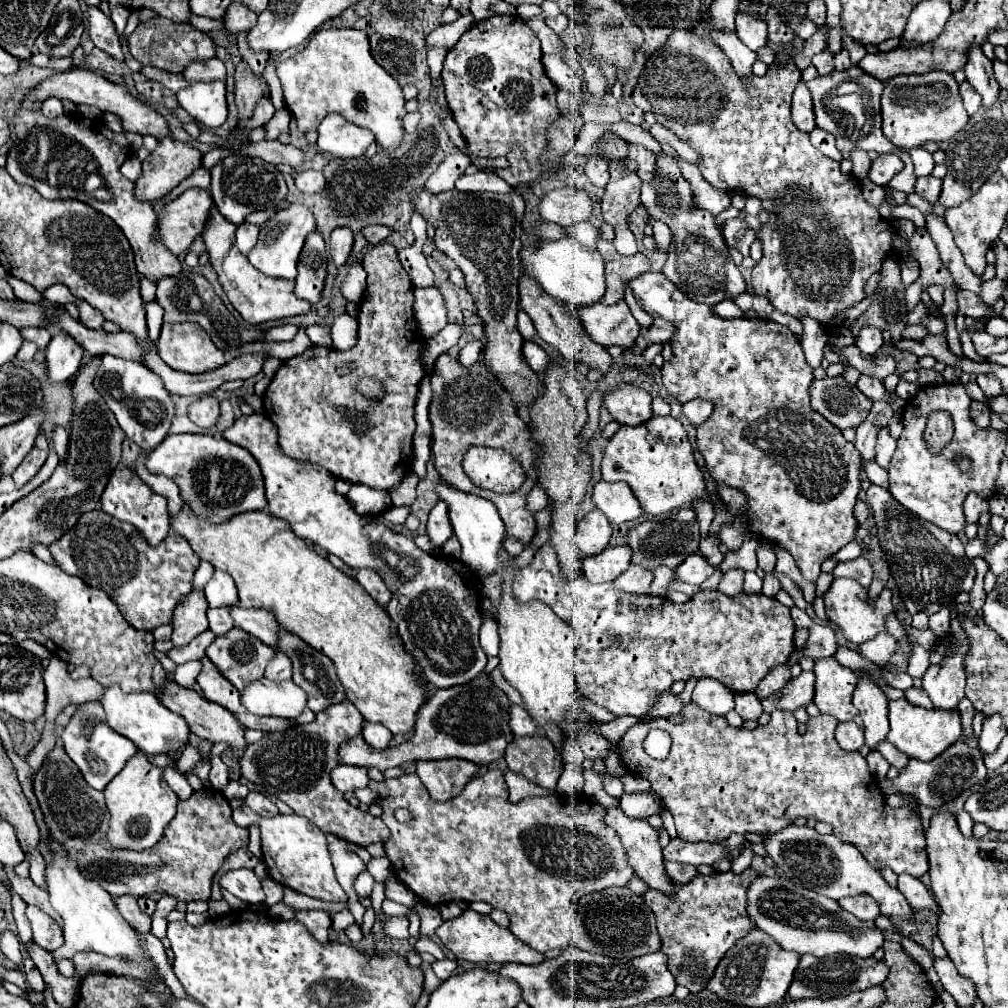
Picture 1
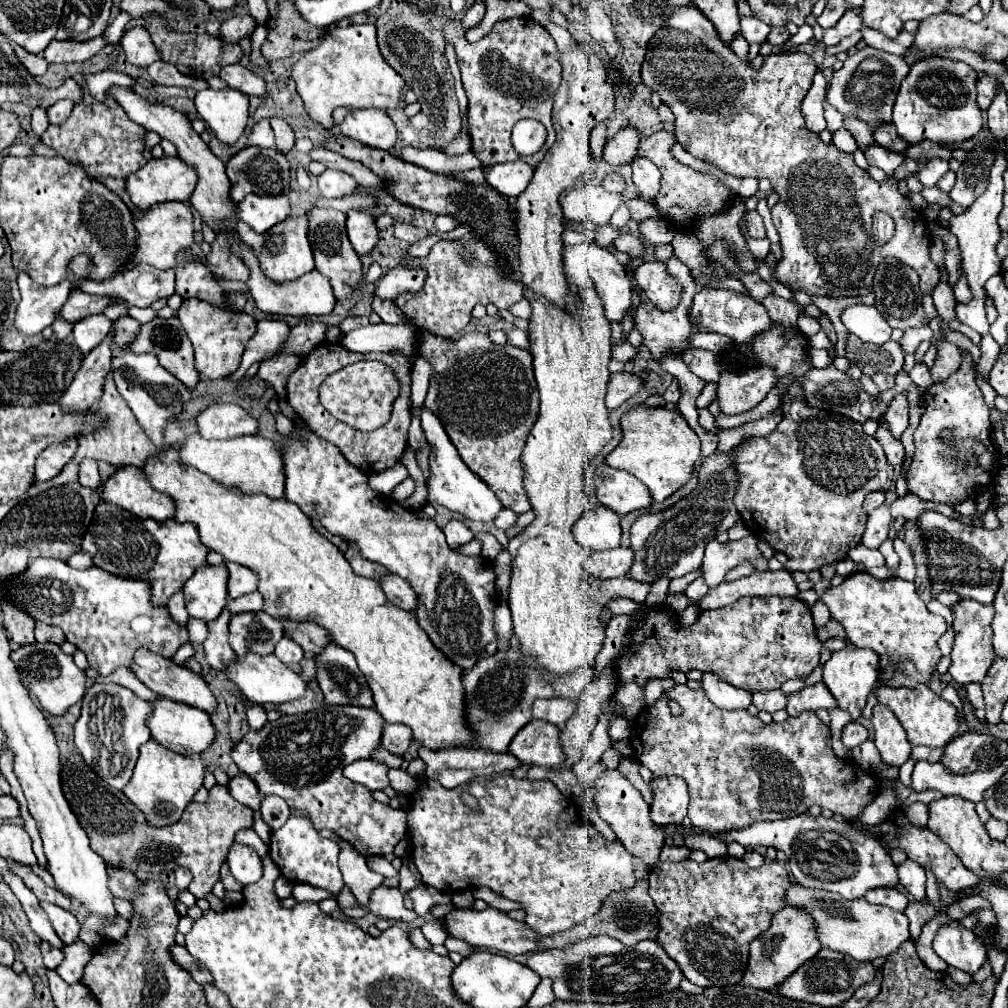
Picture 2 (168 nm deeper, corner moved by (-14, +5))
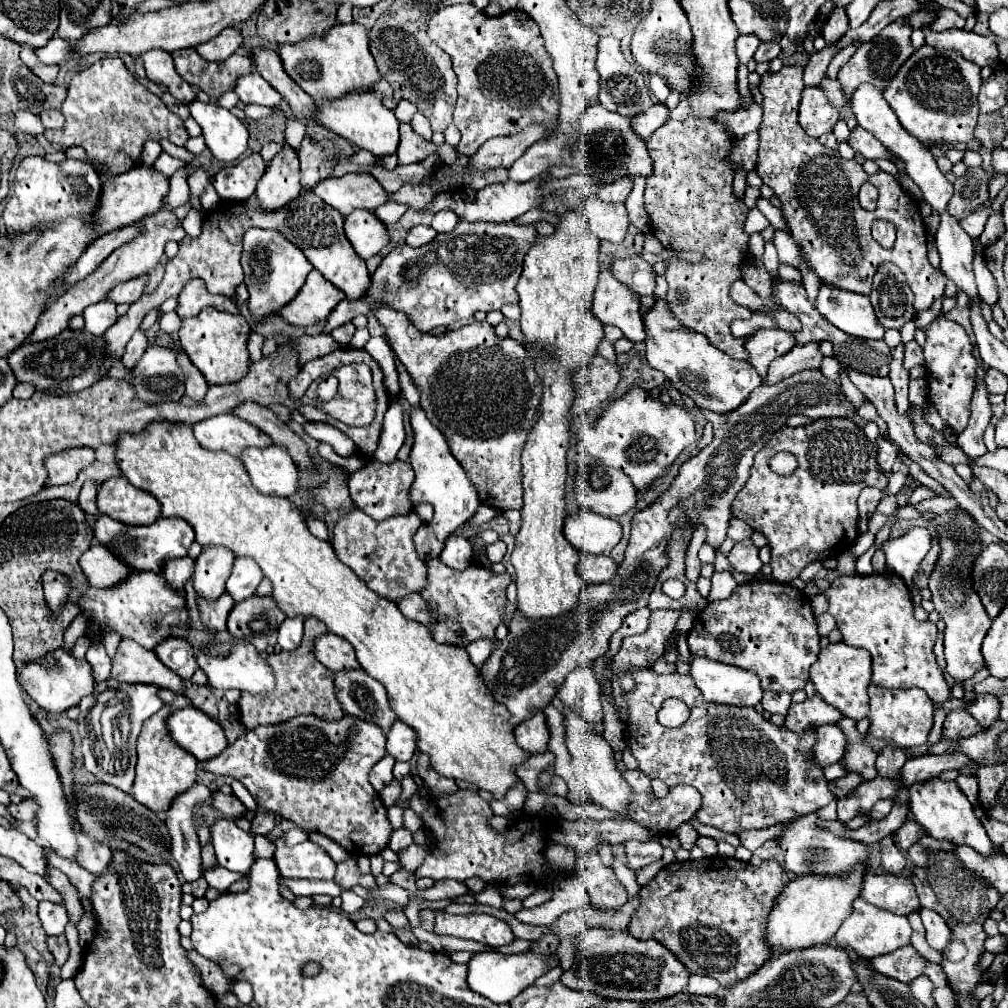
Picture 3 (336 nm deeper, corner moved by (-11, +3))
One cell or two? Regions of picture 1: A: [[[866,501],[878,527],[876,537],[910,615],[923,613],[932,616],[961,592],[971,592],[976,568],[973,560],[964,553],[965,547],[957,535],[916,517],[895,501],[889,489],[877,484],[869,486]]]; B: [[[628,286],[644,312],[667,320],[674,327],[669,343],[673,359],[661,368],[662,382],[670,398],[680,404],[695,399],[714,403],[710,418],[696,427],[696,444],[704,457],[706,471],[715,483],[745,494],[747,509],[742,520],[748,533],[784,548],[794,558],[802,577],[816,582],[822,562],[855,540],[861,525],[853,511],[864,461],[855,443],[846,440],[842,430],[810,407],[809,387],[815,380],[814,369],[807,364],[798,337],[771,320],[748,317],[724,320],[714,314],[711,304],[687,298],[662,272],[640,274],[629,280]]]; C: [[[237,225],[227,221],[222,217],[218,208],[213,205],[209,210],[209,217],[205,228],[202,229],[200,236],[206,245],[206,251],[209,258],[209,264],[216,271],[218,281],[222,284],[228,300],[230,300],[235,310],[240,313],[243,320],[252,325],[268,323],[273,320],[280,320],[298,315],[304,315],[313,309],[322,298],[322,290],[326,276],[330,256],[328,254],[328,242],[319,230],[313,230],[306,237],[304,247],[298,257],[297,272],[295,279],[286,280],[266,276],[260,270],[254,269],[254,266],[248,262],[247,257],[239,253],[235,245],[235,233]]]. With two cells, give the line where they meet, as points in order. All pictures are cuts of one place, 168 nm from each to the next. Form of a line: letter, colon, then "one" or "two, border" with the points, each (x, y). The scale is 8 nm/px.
A: one
B: one
C: two, border (295, 279), (294, 294), (313, 304)

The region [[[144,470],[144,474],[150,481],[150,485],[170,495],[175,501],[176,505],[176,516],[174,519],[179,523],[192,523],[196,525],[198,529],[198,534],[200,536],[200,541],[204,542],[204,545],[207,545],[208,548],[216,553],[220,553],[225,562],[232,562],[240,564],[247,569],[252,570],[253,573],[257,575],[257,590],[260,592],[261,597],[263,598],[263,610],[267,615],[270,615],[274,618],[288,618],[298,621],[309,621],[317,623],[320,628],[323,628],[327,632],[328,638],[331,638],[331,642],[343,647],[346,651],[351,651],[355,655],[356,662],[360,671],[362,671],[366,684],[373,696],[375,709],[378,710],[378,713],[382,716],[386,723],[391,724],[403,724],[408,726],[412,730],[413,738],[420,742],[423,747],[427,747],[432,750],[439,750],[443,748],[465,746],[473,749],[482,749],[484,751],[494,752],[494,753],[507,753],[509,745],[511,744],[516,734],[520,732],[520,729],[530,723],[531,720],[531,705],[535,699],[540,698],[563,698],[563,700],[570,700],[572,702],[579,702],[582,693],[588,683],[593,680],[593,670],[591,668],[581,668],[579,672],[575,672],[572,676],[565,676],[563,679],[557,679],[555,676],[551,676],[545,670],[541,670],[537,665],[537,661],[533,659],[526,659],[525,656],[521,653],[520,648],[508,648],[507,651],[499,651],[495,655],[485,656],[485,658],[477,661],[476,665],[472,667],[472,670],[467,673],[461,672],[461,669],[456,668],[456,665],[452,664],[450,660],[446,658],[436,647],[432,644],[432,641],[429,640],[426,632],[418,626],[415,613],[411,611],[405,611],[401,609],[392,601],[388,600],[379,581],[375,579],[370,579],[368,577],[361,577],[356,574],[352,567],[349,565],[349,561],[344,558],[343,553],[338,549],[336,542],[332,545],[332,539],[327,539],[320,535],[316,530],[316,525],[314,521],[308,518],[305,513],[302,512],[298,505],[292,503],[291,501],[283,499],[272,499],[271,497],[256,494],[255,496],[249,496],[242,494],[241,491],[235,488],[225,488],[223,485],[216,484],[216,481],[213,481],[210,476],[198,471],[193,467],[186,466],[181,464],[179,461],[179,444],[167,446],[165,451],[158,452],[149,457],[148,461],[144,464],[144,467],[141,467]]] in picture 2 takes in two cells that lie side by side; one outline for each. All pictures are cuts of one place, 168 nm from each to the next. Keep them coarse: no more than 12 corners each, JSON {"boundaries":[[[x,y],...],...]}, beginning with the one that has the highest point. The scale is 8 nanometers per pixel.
{"boundaries":[[[141,468],[256,573],[263,610],[351,651],[386,723],[473,740],[463,672],[285,498]],[[508,648],[463,673],[465,747],[507,753],[535,699],[579,702],[557,679]]]}

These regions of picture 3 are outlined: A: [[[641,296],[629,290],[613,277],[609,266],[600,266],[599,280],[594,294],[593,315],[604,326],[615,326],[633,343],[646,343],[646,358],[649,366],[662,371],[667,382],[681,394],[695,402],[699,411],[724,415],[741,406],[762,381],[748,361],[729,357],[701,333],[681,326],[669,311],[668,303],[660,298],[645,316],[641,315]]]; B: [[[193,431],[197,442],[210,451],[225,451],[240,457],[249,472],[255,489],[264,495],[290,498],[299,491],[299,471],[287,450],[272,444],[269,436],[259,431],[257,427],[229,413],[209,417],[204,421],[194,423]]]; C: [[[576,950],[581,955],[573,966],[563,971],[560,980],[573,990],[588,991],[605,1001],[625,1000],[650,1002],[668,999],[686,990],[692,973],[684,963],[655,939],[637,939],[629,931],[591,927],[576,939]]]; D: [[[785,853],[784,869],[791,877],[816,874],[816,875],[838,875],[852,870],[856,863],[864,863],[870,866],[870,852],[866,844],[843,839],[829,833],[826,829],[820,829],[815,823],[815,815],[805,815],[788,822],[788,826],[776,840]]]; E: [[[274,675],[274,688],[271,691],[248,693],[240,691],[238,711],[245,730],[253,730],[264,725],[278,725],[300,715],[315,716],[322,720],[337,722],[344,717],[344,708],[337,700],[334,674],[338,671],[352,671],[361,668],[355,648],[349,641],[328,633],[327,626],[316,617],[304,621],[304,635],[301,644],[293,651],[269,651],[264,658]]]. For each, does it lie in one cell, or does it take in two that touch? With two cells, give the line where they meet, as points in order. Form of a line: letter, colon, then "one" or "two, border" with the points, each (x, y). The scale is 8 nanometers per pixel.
A: two, border (644, 316), (643, 329), (645, 341)
B: two, border (272, 444), (265, 448), (248, 447), (240, 456)
C: one
D: one
E: two, border (327, 633), (324, 633), (313, 643), (314, 654), (334, 673)

